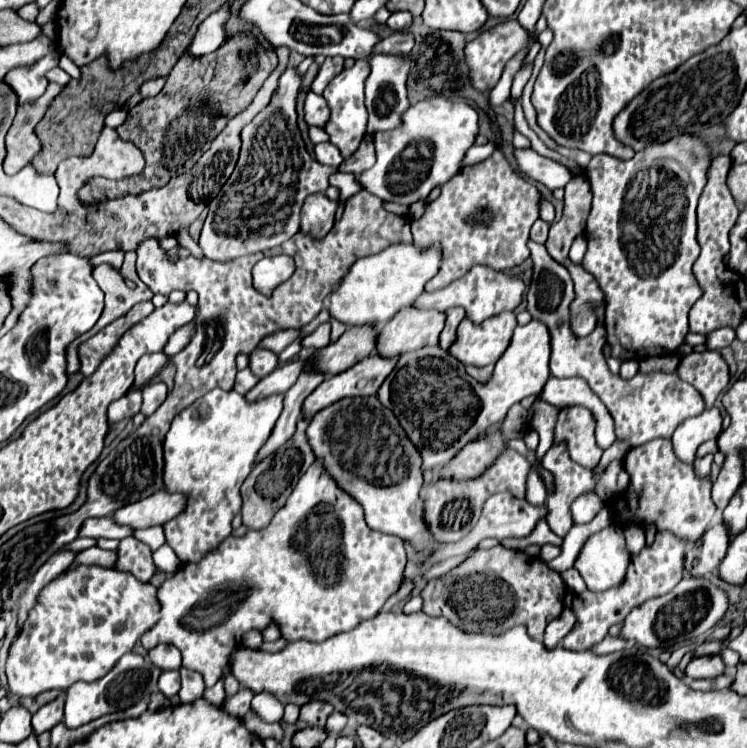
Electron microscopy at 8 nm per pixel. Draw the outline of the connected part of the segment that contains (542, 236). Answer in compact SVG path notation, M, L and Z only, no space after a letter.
M538 218L538 220L534 222L534 226L532 226L530 238L532 238L534 242L540 242L540 244L544 244L544 242L546 242L546 238L548 238L548 228L550 228L550 224Z

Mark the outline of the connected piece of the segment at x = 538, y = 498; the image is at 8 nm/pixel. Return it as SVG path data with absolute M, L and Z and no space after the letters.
M530 470L528 476L528 490L526 490L526 500L532 505L544 506L546 504L546 488L542 478L536 474L536 470Z

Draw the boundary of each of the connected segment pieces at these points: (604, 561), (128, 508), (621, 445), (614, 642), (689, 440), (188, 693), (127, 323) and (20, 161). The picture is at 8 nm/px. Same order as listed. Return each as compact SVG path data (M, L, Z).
M608 526L590 536L580 552L574 568L582 574L588 590L604 592L624 582L632 554L626 548L624 532L618 526Z
M158 490L144 500L118 508L114 512L114 522L120 526L130 526L132 530L162 526L166 520L178 516L178 512L184 510L184 504L184 494L170 494L166 490Z
M616 440L608 449L603 452L599 464L593 469L595 477L600 477L608 464L613 460L621 460L630 449L631 445L624 440Z
M608 636L608 638L604 638L604 640L602 640L602 644L596 644L596 648L592 648L592 650L594 650L596 654L612 654L612 652L624 650L624 646L626 646L626 640Z
M718 408L704 410L700 416L688 418L684 420L684 424L680 424L680 428L676 428L671 438L674 453L680 461L692 464L698 446L706 440L718 438L720 432L722 432L722 416Z
M180 668L180 674L182 674L182 688L178 692L180 696L180 704L190 704L198 698L202 698L202 692L204 692L204 680L198 672L192 672L192 670L186 670L186 668Z
M140 302L128 314L124 314L120 320L114 320L104 330L100 330L96 336L92 336L86 342L82 342L80 350L78 350L78 354L80 354L80 374L92 376L94 370L98 368L98 364L114 350L114 346L118 344L120 336L128 328L132 328L136 322L144 320L146 316L150 316L152 310L154 310L152 302Z
M48 84L44 96L36 100L36 104L28 104L24 108L18 108L18 114L6 134L6 158L4 158L4 172L16 174L20 168L30 164L32 156L41 147L40 140L34 134L34 126L40 122L40 116L44 116L48 104L54 100L54 96L62 90L58 84Z

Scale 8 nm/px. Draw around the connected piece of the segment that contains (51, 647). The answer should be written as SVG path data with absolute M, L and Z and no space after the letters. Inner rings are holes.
M74 566L64 570L44 586L38 594L36 606L30 610L26 622L20 628L20 634L14 638L8 660L6 660L6 678L10 692L16 696L38 696L48 690L68 690L74 682L94 682L106 676L114 664L134 648L134 644L148 632L160 614L158 588L150 582L142 582L130 572L102 566Z

